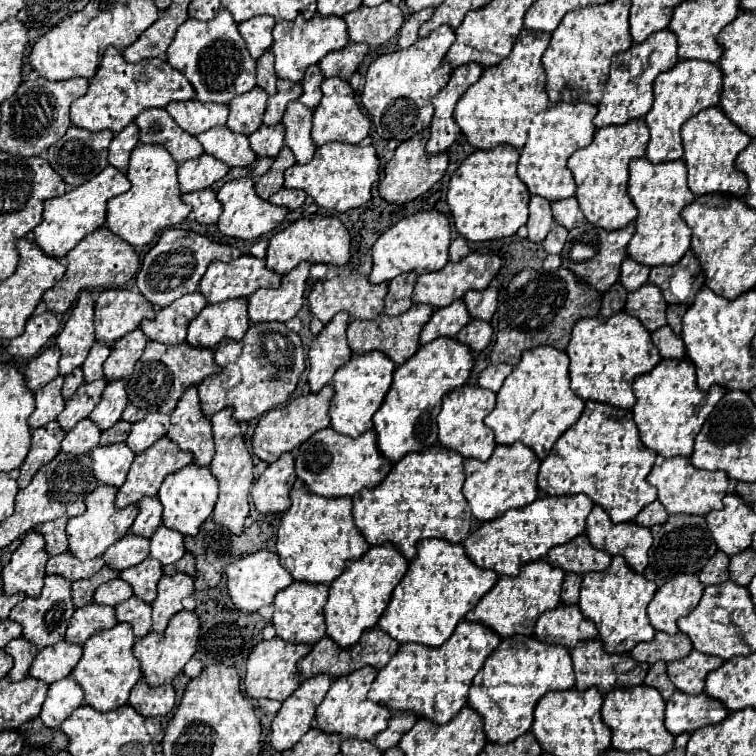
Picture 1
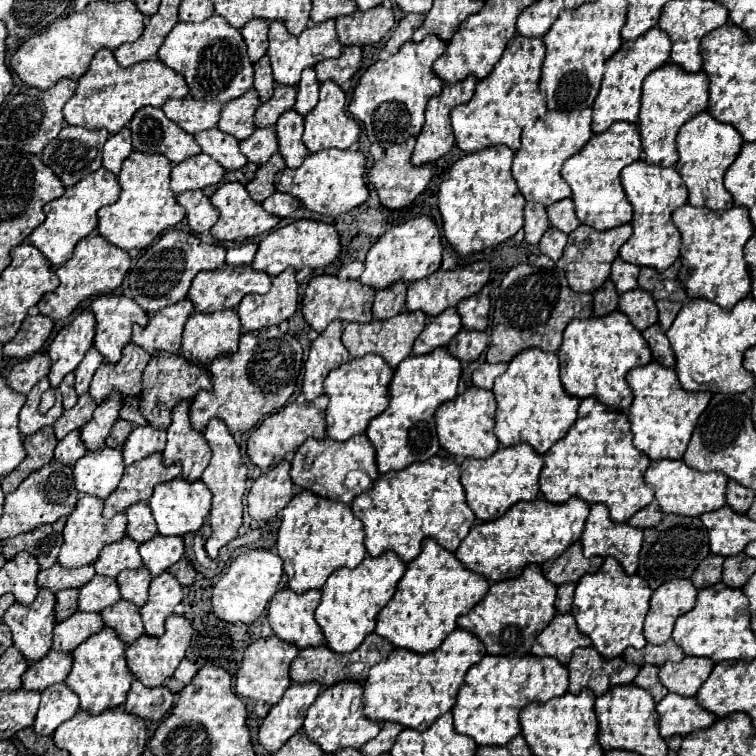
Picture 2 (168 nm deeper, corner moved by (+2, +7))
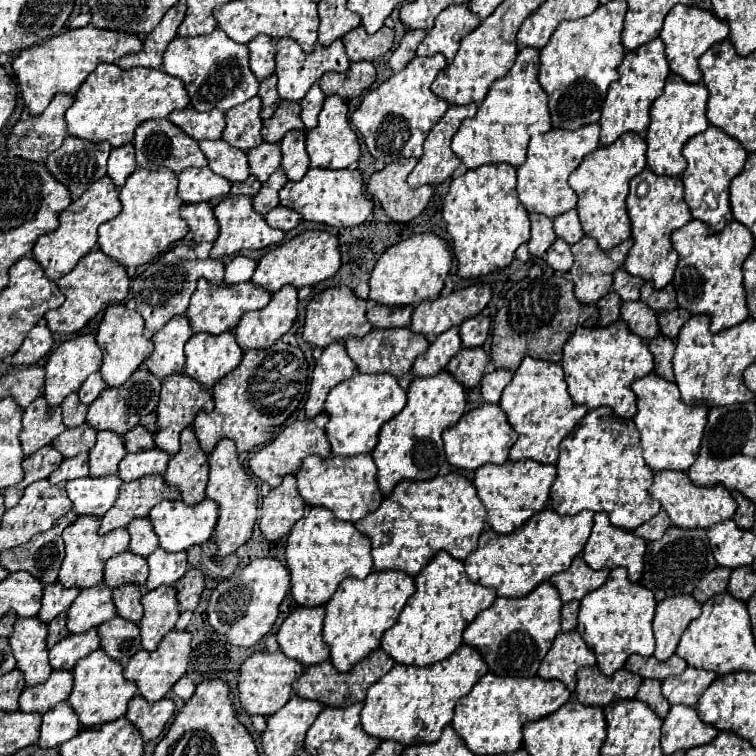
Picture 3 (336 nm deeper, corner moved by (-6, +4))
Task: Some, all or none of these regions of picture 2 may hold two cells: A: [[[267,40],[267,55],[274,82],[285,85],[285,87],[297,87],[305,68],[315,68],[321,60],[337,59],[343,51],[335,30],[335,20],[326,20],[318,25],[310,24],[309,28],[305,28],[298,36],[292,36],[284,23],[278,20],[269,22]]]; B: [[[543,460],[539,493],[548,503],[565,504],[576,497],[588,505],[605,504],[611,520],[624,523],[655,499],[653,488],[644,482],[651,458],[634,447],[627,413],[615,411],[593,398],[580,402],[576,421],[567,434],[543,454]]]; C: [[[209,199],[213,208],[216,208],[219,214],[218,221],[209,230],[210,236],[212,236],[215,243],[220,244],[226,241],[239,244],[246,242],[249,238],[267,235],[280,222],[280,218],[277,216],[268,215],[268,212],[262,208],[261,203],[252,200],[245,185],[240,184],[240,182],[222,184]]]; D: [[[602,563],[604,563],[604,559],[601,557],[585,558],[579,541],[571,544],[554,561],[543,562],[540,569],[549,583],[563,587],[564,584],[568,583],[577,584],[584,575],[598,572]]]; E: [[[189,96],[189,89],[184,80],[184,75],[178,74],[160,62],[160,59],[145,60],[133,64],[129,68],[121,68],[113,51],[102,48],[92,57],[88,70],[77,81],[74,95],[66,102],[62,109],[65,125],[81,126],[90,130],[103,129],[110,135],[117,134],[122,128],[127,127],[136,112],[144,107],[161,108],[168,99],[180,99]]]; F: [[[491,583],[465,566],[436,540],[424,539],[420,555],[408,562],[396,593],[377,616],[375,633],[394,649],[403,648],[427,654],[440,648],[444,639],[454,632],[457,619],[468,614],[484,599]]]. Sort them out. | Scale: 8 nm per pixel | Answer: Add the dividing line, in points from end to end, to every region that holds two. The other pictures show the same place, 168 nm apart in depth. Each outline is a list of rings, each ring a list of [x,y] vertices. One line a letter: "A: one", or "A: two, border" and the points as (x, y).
A: one
B: one
C: one
D: one
E: one
F: one

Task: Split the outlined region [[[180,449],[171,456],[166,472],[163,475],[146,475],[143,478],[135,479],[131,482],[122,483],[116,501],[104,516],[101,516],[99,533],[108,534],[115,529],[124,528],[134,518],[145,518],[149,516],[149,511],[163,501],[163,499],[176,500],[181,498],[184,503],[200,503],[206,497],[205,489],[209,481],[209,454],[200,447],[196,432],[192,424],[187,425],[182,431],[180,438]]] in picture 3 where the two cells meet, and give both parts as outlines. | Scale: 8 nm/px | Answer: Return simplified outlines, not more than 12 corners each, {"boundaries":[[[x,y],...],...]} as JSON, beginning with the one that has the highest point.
{"boundaries":[[[192,424],[168,462],[165,483],[184,503],[200,503],[209,454]],[[163,475],[122,483],[114,505],[100,517],[99,533],[149,516],[180,491]]]}

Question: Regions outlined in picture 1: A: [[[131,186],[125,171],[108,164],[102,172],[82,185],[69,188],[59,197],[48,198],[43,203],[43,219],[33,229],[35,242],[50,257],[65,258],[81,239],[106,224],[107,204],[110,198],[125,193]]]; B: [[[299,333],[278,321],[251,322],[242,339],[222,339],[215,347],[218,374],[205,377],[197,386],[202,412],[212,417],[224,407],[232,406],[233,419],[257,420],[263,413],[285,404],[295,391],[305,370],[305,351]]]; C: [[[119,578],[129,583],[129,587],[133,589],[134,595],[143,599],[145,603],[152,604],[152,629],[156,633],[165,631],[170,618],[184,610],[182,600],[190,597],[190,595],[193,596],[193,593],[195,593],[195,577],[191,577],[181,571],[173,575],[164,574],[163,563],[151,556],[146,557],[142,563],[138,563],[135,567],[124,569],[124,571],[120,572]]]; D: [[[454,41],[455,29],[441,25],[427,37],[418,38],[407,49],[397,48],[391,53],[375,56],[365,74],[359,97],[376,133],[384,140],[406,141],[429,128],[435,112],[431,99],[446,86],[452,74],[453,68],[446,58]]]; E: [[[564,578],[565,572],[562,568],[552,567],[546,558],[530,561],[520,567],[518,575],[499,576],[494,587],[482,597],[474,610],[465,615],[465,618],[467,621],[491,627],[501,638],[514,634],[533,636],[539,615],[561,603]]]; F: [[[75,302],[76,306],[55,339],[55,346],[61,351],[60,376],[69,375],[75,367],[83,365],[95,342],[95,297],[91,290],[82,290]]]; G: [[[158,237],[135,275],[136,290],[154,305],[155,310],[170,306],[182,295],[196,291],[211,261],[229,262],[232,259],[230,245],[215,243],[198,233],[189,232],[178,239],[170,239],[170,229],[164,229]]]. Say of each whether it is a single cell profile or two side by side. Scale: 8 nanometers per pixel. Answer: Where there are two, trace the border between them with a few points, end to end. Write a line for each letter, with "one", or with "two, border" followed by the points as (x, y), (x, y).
A: one
B: one
C: two, border (163, 573), (156, 586), (156, 596), (151, 603)
D: one
E: one
F: one
G: one

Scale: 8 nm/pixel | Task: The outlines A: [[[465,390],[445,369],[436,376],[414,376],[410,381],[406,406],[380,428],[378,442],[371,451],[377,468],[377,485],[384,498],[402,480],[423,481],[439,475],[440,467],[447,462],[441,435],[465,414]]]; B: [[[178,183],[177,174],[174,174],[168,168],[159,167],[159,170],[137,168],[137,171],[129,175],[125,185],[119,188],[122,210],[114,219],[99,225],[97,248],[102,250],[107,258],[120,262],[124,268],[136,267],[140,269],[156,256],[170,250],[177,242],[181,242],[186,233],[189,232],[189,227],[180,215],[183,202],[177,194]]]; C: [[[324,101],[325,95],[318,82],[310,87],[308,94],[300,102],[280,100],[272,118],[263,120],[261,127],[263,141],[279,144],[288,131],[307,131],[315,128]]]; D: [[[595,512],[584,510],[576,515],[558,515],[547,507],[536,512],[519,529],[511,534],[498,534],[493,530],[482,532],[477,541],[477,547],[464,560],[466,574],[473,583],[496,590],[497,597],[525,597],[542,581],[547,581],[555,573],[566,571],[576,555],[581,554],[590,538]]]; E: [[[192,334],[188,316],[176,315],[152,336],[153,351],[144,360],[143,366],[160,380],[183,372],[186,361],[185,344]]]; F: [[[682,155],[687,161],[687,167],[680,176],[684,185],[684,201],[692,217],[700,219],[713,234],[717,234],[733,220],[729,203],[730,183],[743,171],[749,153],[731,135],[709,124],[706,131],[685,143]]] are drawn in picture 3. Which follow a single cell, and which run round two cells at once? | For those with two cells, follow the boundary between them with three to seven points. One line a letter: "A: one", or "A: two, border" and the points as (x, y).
A: one
B: one
C: two, border (299, 102), (299, 116), (306, 130)
D: one
E: one
F: one

